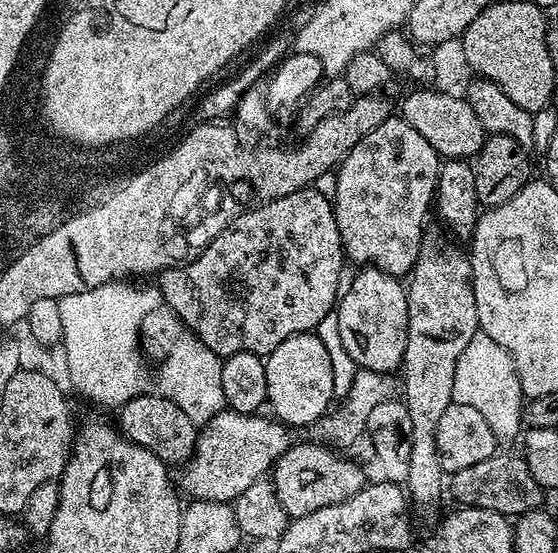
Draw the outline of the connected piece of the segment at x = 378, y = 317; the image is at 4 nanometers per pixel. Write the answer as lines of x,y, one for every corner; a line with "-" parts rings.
363,266
362,271
350,283
350,288
341,292
336,304
336,314
340,325
340,341
348,349
348,357
363,371
375,371
378,375
394,373
402,366
406,338
408,337
408,301
406,287
395,276
384,273
379,267

